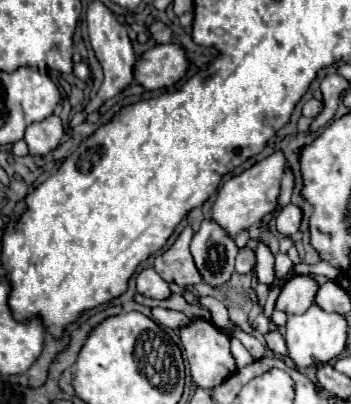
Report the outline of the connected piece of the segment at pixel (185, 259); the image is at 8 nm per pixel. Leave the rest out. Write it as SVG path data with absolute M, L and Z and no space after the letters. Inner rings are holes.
M187 226L179 234L175 244L155 258L157 274L163 280L167 280L169 284L175 282L179 286L193 286L193 284L201 284L203 282L203 276L197 270L195 260L193 260L191 252L189 252L191 238L193 238L193 228Z

